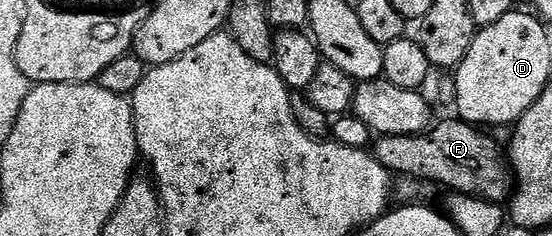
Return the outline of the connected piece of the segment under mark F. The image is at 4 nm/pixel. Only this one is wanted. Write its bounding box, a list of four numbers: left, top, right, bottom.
[373,118,513,202]

